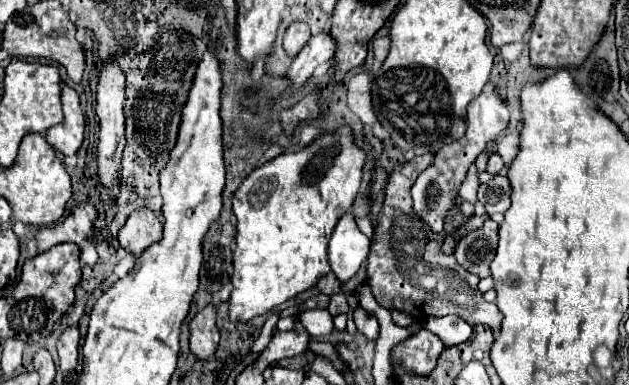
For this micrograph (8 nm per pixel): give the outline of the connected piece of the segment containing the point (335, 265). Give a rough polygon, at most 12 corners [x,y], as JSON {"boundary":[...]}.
{"boundary":[[351,212],[337,222],[327,258],[341,284],[367,260],[371,240]]}

